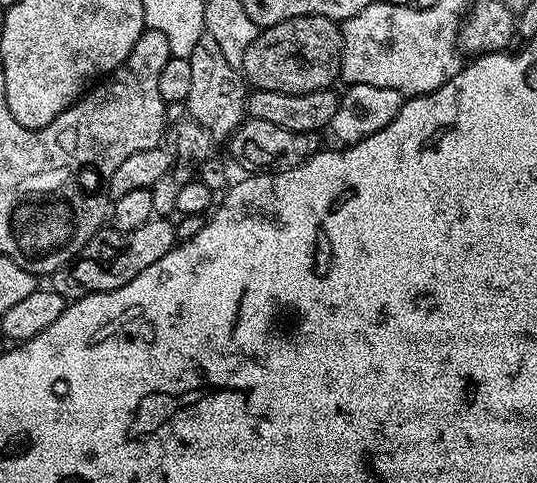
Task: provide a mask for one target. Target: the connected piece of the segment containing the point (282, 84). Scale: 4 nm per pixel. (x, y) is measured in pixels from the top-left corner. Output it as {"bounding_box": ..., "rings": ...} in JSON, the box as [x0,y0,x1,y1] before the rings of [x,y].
{"bounding_box":[241,16,343,92],"rings":[[[294,16],[285,22],[277,22],[272,28],[264,28],[260,31],[259,37],[253,42],[253,46],[249,46],[249,50],[245,50],[245,62],[243,63],[241,72],[245,77],[246,83],[252,89],[260,88],[261,90],[277,90],[278,92],[312,92],[313,90],[321,90],[322,88],[331,88],[334,80],[340,79],[339,71],[341,70],[341,50],[343,49],[343,29],[338,23],[324,16]]]}

